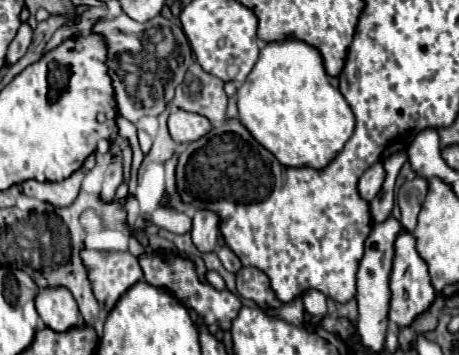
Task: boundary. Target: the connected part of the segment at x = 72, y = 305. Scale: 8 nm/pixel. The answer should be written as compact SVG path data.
M52 287L38 293L36 309L42 321L54 331L68 331L78 321L76 299L66 287Z

